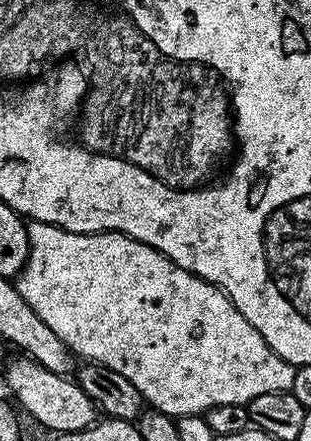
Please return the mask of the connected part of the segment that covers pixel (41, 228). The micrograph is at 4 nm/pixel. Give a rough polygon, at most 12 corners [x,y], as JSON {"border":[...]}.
{"border":[[29,221],[16,287],[175,418],[290,391],[221,288]]}

